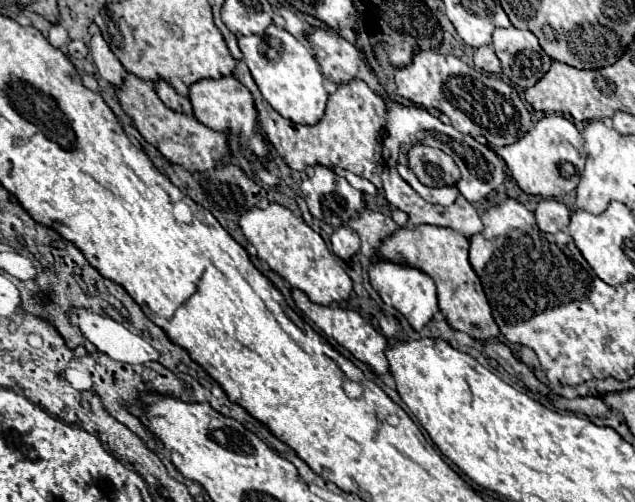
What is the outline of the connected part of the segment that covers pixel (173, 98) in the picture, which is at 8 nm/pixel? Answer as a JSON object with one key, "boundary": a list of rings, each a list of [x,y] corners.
{"boundary":[[[158,80],[158,82],[154,82],[154,88],[156,88],[156,94],[160,96],[160,100],[162,100],[166,106],[170,106],[170,108],[174,108],[174,110],[180,110],[180,112],[184,112],[184,114],[192,114],[190,100],[184,98],[184,96],[180,96],[168,82]]]}

